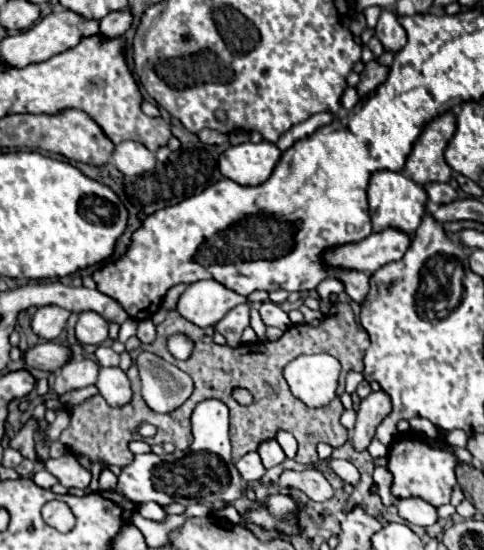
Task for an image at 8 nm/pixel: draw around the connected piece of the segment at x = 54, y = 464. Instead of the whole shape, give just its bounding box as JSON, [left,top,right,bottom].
[43,452,91,488]

